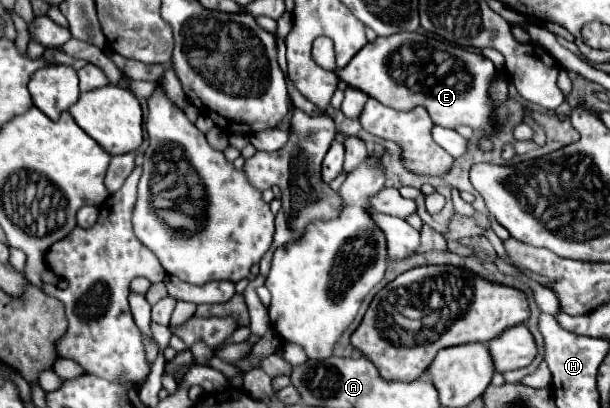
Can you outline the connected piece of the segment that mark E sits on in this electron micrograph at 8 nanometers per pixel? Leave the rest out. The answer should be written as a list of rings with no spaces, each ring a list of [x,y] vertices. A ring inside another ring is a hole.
[[[398,33],[390,37],[376,37],[376,41],[366,43],[344,69],[336,67],[334,45],[326,36],[314,40],[311,54],[316,64],[327,70],[335,70],[338,79],[354,89],[364,91],[368,97],[378,99],[386,107],[392,107],[396,111],[412,111],[414,107],[422,105],[426,107],[426,111],[430,111],[430,117],[436,125],[450,129],[454,129],[456,125],[468,125],[482,131],[492,129],[494,107],[490,105],[488,87],[494,79],[496,69],[494,63],[488,61],[482,53],[472,53],[448,41],[430,39],[420,33]],[[402,43],[410,47],[410,65],[406,61],[406,65],[400,65],[398,73],[392,73],[390,55],[398,51]]]

